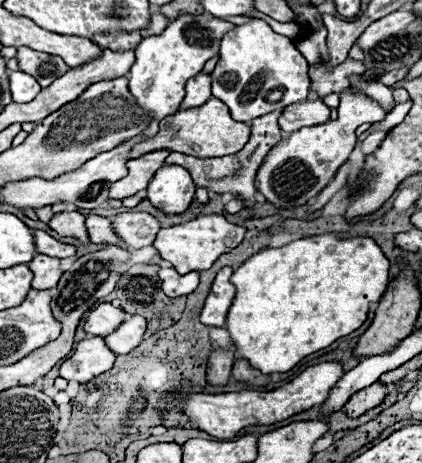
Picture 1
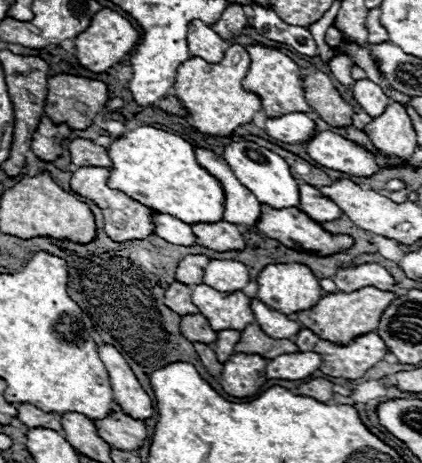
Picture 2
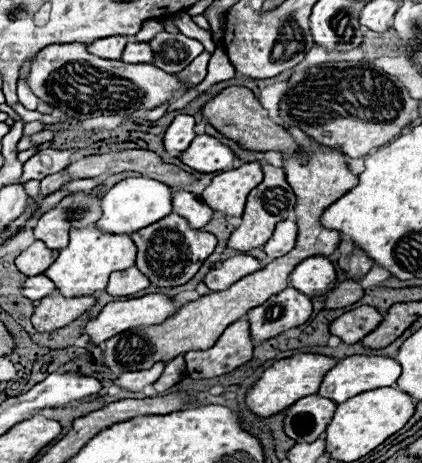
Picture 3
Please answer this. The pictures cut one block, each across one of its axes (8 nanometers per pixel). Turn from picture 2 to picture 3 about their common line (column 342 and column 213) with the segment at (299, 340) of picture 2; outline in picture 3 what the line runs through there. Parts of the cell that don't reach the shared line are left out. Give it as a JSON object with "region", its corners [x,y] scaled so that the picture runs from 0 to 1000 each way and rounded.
{"region":[[[573,687],[545,700],[502,752],[455,756],[436,765],[441,808],[455,821],[493,821],[526,812],[597,778],[597,760],[602,743],[592,734],[592,708],[588,695]]]}

